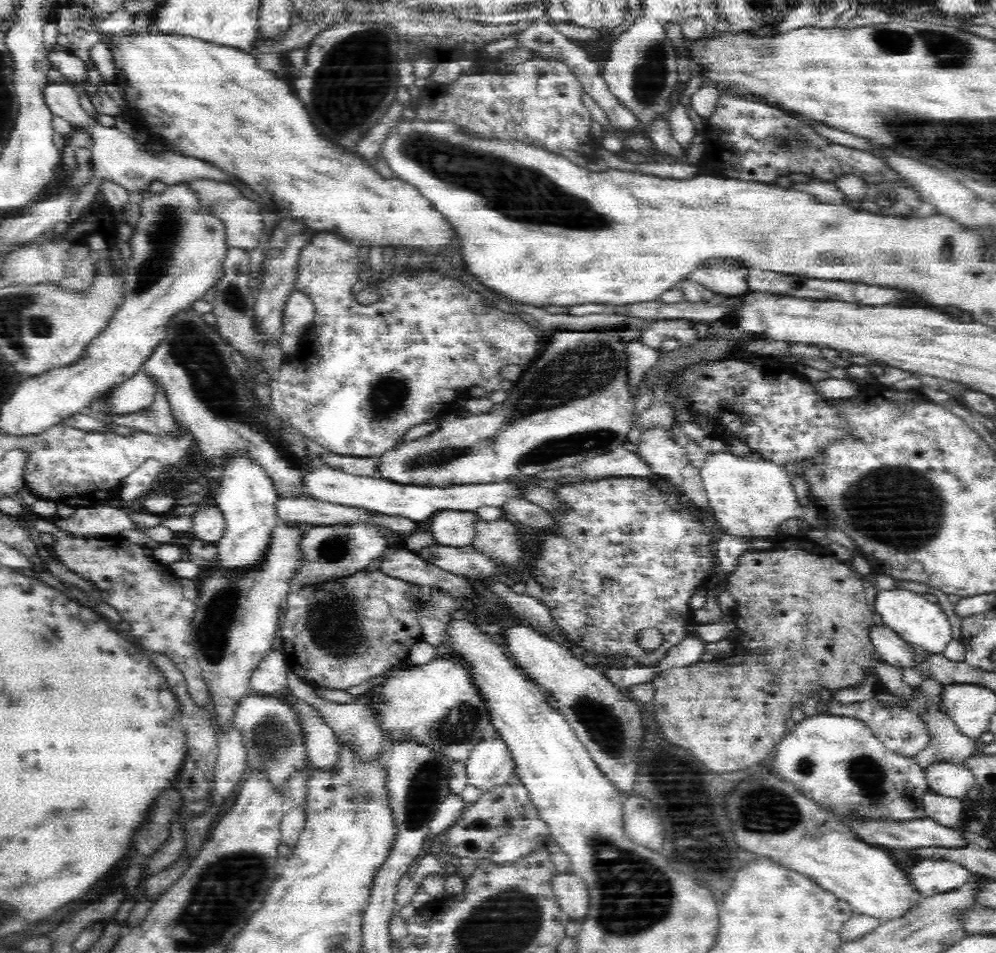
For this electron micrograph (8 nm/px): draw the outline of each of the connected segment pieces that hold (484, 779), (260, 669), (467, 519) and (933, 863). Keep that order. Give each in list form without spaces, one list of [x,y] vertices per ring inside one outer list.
[[[496,736],[480,741],[468,754],[465,764],[466,781],[482,791],[504,782],[514,782],[513,765],[508,749]]]
[[[271,649],[264,654],[250,677],[252,691],[265,694],[278,694],[287,688],[289,668],[281,651]]]
[[[452,510],[436,512],[426,523],[430,534],[438,545],[445,547],[465,547],[473,538],[473,520],[476,517],[472,511],[456,512]]]
[[[926,859],[918,861],[905,876],[917,898],[928,898],[962,888],[970,872],[958,863]]]

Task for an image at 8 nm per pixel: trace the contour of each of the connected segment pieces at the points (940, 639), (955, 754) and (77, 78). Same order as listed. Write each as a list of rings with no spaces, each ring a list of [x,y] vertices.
[[[877,588],[874,611],[882,619],[885,627],[925,653],[942,653],[948,641],[952,640],[951,625],[940,606],[928,602],[922,595],[913,591]]]
[[[930,707],[929,711],[921,716],[921,720],[925,722],[927,731],[930,733],[928,736],[930,740],[924,746],[924,750],[921,750],[914,756],[920,766],[926,767],[940,762],[967,766],[967,760],[970,757],[977,756],[975,739],[969,739],[964,735],[960,735],[956,727],[954,727],[954,723],[950,719],[946,719],[936,707]]]
[[[51,51],[48,60],[64,75],[65,83],[75,91],[85,91],[86,86],[92,85],[92,74],[88,63],[71,53]]]

